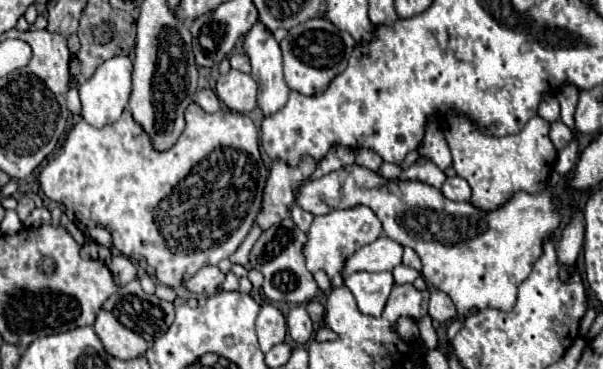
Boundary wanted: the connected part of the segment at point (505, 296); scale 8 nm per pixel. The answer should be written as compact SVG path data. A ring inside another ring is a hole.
M353 164L343 166L341 170L329 172L317 180L307 182L299 194L297 194L297 206L303 210L321 216L329 214L333 210L341 208L353 208L353 206L369 206L377 218L383 222L385 234L403 244L411 246L421 262L423 262L423 278L437 290L449 294L453 304L457 306L459 318L471 316L473 312L485 310L485 308L499 308L499 310L511 310L517 302L517 288L519 284L529 276L533 270L533 264L543 252L543 238L549 236L559 226L559 212L555 212L555 206L551 202L551 194L539 192L539 194L525 194L517 192L509 202L505 202L495 212L481 212L469 202L453 202L441 194L441 190L421 184L419 180L387 180L379 172L369 170L365 166Z

